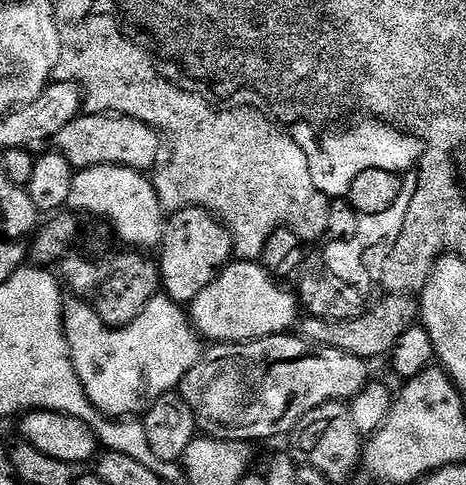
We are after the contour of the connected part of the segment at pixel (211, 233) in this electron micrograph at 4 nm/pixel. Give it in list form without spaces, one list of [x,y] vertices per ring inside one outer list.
[[[201,207],[180,209],[169,216],[160,244],[161,286],[165,296],[177,304],[192,302],[231,262],[234,246],[232,234],[214,215]]]

